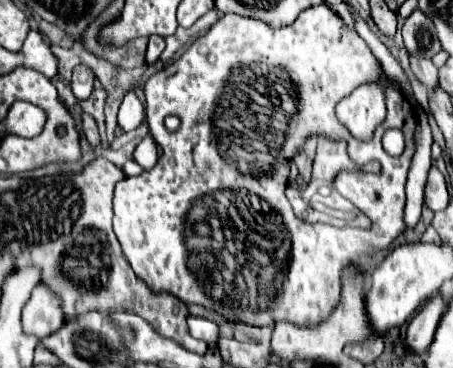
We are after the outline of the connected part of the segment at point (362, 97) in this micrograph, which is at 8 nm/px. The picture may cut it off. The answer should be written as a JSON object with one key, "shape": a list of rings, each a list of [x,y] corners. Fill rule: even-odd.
{"shape":[[[382,72],[378,80],[374,80],[370,84],[362,84],[336,106],[338,120],[350,130],[352,136],[356,136],[360,140],[370,140],[374,136],[376,126],[380,126],[384,122],[386,86],[400,90],[400,86]]]}

